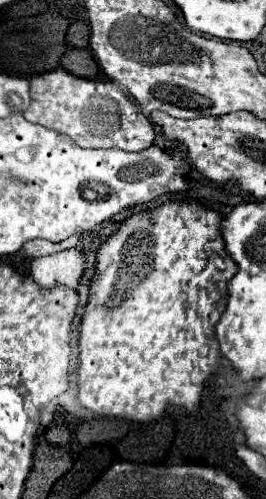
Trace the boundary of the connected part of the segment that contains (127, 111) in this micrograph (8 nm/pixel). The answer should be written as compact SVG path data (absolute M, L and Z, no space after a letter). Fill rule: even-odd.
M53 69L31 77L31 97L31 107L23 113L23 117L51 131L69 135L81 147L139 153L153 145L155 131L151 121L117 83L89 81L75 77L65 69Z

